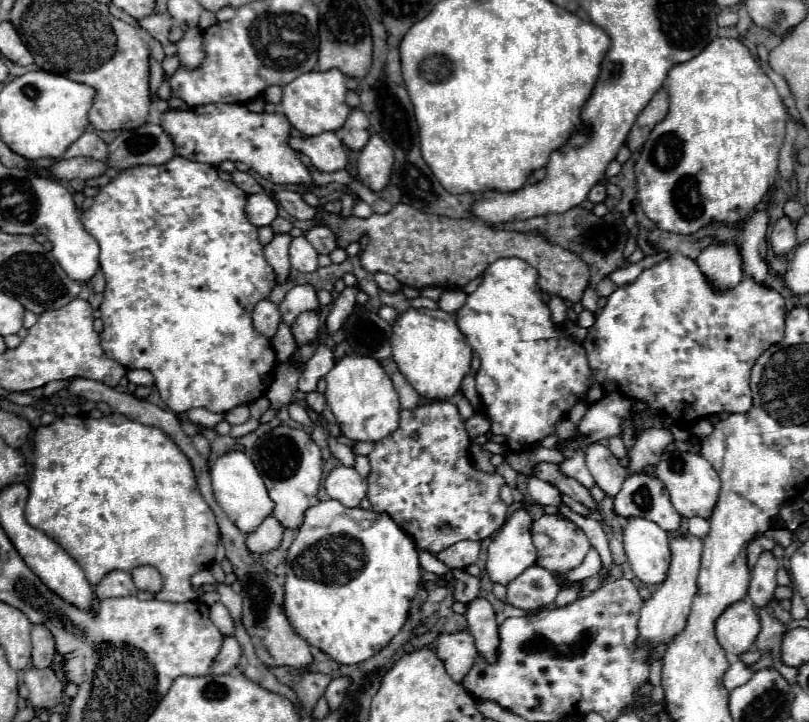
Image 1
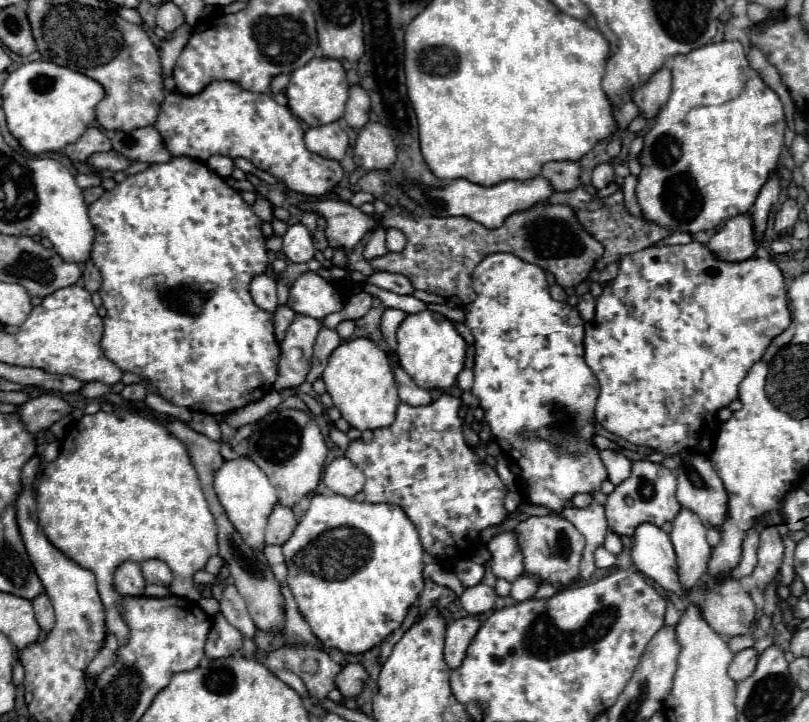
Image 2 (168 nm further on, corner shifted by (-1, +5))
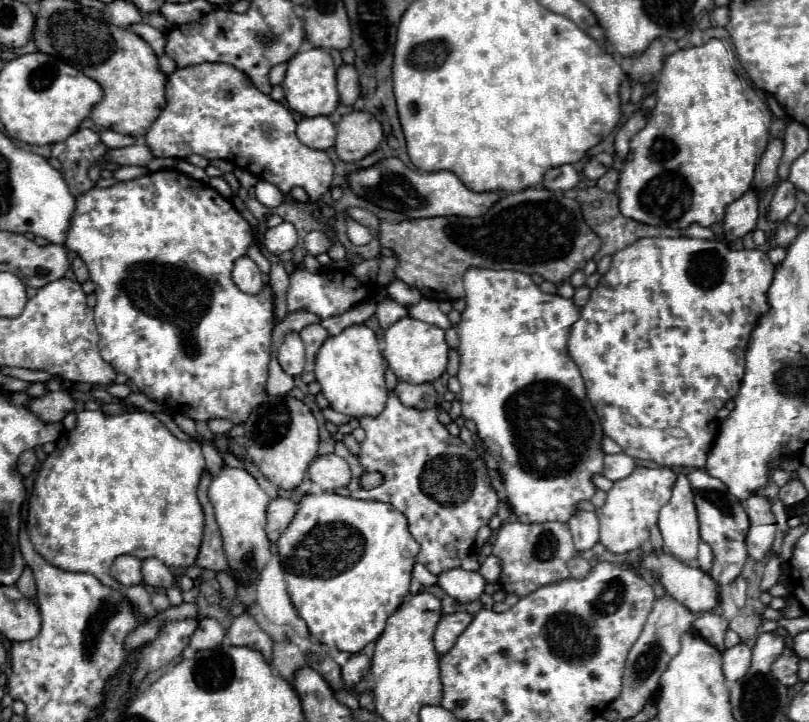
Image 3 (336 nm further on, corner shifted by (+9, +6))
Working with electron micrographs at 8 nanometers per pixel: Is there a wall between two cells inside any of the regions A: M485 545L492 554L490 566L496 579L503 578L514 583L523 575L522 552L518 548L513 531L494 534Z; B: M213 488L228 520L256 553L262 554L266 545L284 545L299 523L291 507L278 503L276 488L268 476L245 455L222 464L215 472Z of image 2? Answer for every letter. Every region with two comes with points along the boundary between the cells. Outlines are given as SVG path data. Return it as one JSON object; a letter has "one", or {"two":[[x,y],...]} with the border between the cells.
{"A":"one","B":{"two":[[277,502],[267,517],[264,531],[264,541],[267,544]]}}

